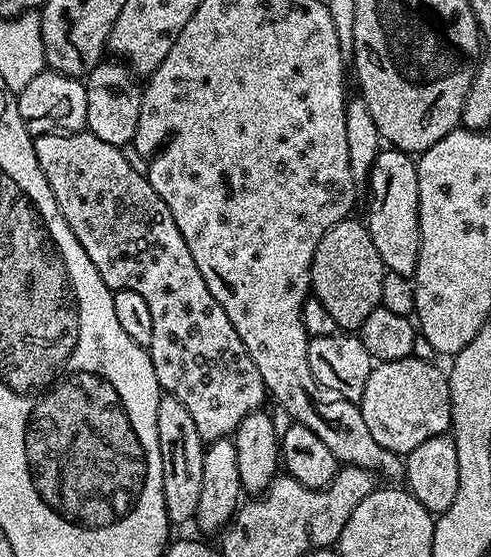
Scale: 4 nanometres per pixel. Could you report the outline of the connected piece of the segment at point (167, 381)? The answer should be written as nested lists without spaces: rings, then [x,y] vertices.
[[[90,130],[35,135],[33,141],[36,161],[52,189],[56,205],[100,277],[111,289],[127,287],[148,301],[148,309],[152,309],[152,341],[148,350],[163,392],[177,397],[184,409],[192,413],[196,433],[207,444],[233,436],[240,421],[263,406],[268,392],[252,357],[248,357],[248,349],[244,349],[232,321],[228,321],[228,313],[208,293],[208,285],[204,285],[204,277],[200,277],[200,269],[192,261],[172,209],[164,205],[145,174],[126,160],[123,148],[100,140]]]

